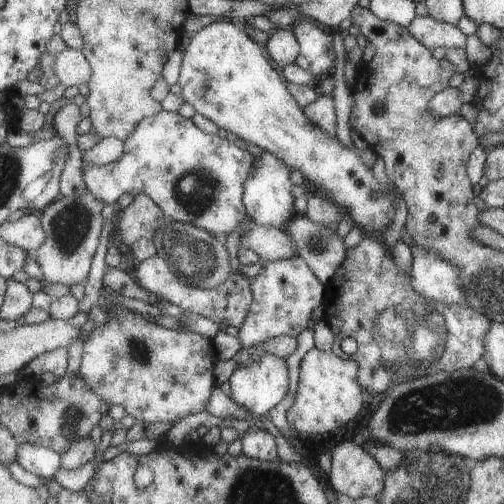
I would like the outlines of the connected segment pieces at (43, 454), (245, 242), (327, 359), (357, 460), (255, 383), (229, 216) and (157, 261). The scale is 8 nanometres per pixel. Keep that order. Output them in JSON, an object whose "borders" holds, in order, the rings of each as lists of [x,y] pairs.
{"borders":[[[[32,442],[19,444],[17,462],[42,479],[56,477],[56,472],[63,466],[60,452]]],[[[251,225],[250,234],[239,238],[239,248],[253,250],[265,261],[286,260],[296,256],[290,236],[285,231],[270,226]]],[[[313,347],[301,360],[296,396],[286,412],[286,418],[292,430],[324,434],[352,420],[362,410],[362,404],[364,396],[358,384],[358,362]]],[[[352,440],[343,441],[332,452],[330,482],[336,493],[354,499],[377,497],[388,473],[363,447]]],[[[262,354],[254,360],[250,360],[248,364],[238,365],[229,381],[232,398],[257,417],[264,415],[288,394],[288,368],[284,364],[284,359],[274,356],[274,354]]],[[[164,111],[136,124],[135,132],[124,141],[124,156],[120,160],[106,166],[85,164],[84,172],[89,189],[102,202],[117,204],[126,192],[133,196],[148,194],[167,219],[192,224],[206,230],[219,241],[224,241],[247,217],[247,208],[243,203],[244,182],[254,163],[252,154],[228,142],[226,138],[206,134],[196,127],[192,119],[179,113]]],[[[159,254],[151,256],[150,259],[143,260],[136,267],[137,283],[148,294],[154,294],[160,300],[176,304],[176,306],[180,306],[185,311],[189,310],[190,312],[200,314],[200,316],[210,318],[218,325],[226,322],[226,327],[240,327],[244,319],[247,318],[247,312],[254,302],[251,281],[235,271],[231,271],[228,278],[224,282],[220,282],[218,286],[214,286],[214,288],[198,288],[180,281],[179,277],[172,272],[171,266]]]]}

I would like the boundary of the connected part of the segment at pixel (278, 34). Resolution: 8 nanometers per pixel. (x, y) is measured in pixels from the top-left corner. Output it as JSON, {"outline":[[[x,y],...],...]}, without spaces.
{"outline":[[[275,26],[269,33],[266,48],[268,48],[269,58],[280,67],[294,64],[300,52],[291,27]]]}

